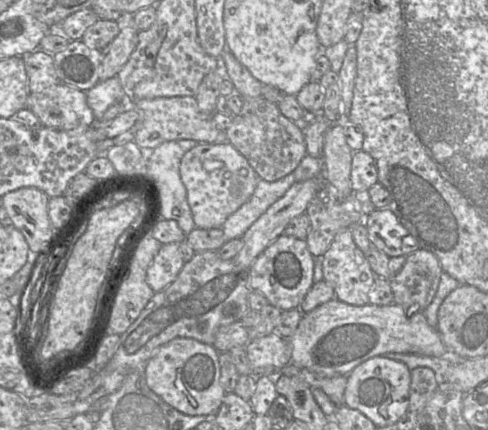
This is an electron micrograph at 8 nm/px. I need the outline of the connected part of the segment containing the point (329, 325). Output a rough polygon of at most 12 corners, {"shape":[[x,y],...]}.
{"shape":[[333,298],[302,314],[291,363],[347,376],[386,353],[443,357],[402,305]]}

